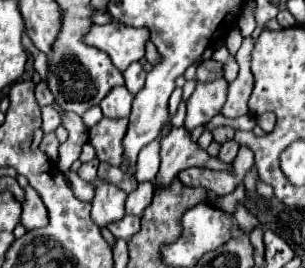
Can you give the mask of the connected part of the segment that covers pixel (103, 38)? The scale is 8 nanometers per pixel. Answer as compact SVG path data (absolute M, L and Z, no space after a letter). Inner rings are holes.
M122 23L108 25L92 25L86 43L108 53L112 63L124 71L132 61L140 61L146 55L146 41L150 39L150 29L134 29Z

